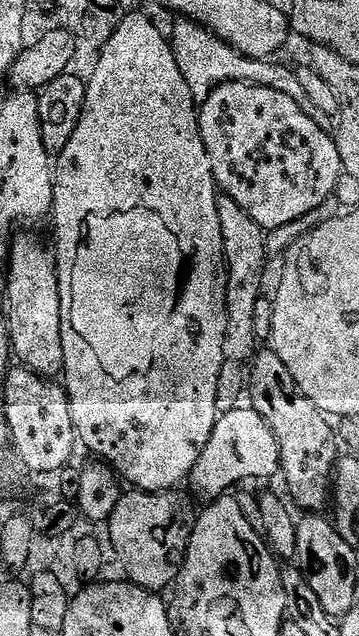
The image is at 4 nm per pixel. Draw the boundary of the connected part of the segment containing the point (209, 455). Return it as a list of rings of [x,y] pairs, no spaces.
[[[238,408],[218,417],[211,440],[207,440],[199,460],[195,460],[195,468],[189,473],[187,486],[198,503],[208,504],[232,491],[229,489],[240,478],[273,478],[280,474],[281,449],[275,432],[257,410]]]

